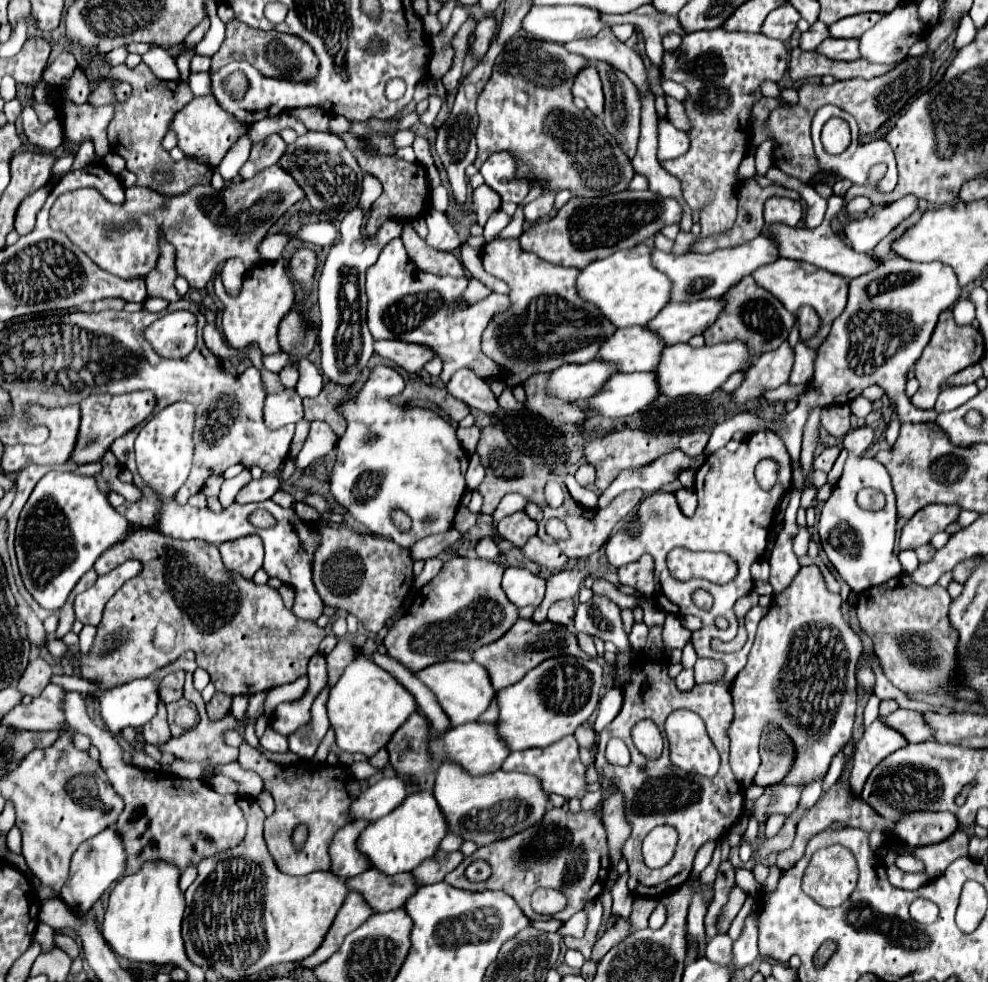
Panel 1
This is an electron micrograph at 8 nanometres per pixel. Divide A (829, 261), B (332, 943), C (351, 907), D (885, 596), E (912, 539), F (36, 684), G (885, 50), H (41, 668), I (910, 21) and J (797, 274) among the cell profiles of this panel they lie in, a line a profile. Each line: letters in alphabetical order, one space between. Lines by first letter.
A
B C
D
E
F H
G I
J

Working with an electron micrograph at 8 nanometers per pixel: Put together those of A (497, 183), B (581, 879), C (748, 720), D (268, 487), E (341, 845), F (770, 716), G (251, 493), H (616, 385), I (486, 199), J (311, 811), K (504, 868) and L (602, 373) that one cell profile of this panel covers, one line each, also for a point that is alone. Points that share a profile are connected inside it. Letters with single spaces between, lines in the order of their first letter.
A
B K
C F
D G
E
H
I
J
L

